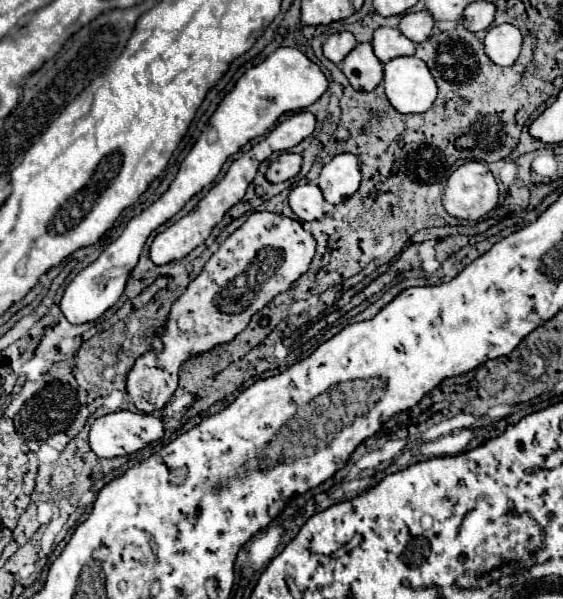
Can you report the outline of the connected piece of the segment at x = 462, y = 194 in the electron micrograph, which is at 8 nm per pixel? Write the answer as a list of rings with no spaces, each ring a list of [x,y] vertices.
[[[467,162],[447,180],[443,194],[445,210],[463,220],[479,220],[497,206],[499,190],[485,162]]]

